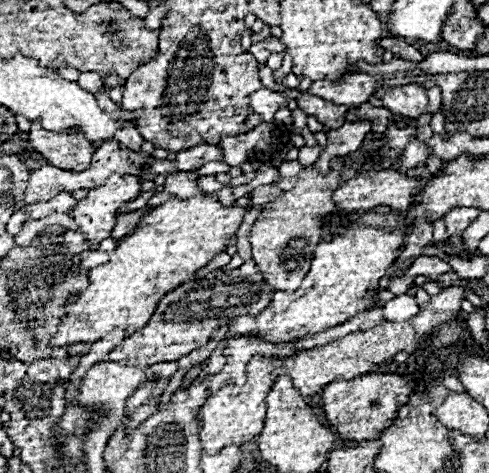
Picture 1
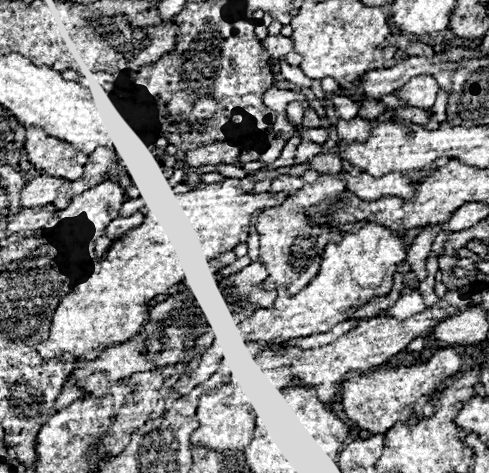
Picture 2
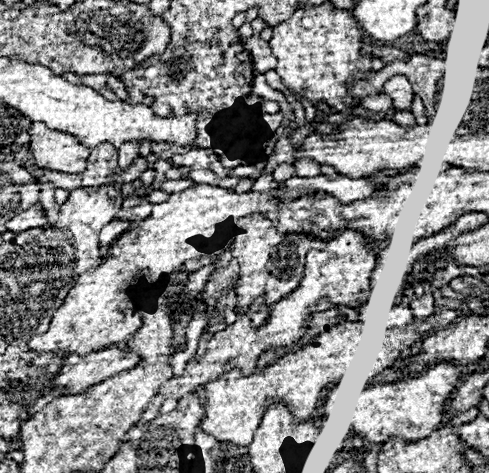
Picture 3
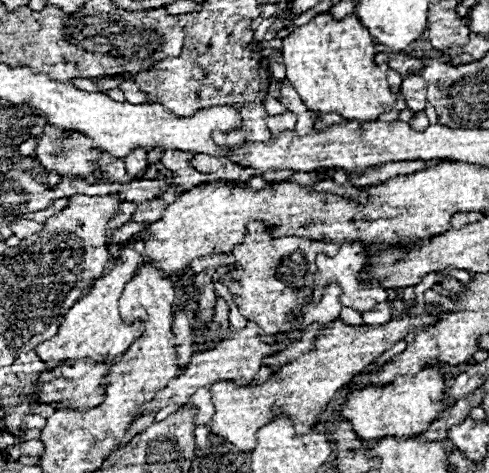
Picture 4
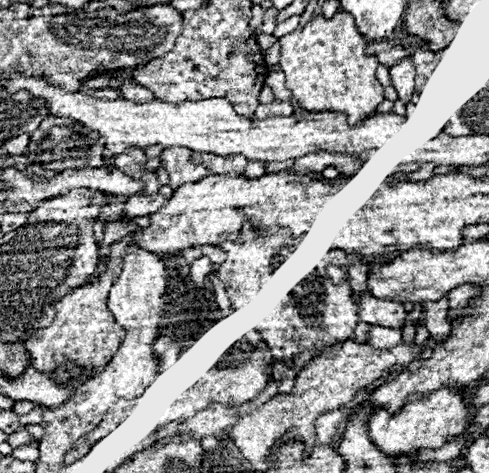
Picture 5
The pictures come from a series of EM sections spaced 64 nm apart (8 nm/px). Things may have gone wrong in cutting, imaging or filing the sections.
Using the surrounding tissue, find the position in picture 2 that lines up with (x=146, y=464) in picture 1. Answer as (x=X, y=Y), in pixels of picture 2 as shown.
(x=140, y=467)

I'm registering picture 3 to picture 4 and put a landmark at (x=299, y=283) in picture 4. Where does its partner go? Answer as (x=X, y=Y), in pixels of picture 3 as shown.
(x=290, y=280)

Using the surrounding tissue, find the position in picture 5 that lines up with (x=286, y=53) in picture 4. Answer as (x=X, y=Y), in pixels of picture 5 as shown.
(x=282, y=49)

